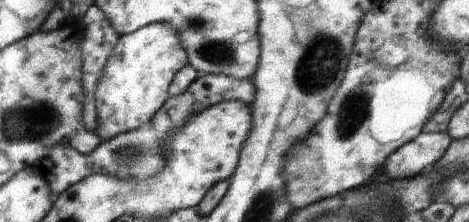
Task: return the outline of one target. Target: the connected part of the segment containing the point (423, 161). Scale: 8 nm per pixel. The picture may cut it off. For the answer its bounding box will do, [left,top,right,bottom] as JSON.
[386,129,453,181]

